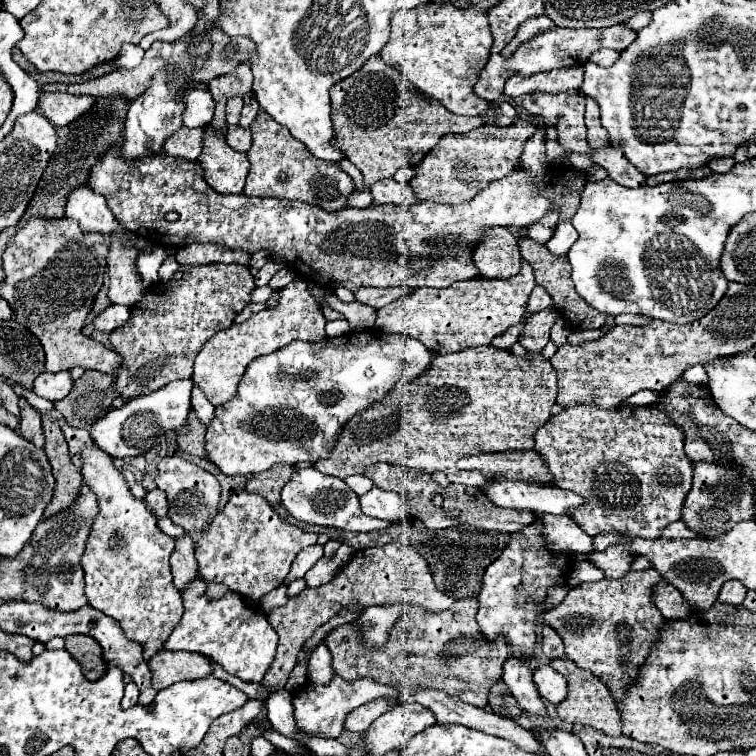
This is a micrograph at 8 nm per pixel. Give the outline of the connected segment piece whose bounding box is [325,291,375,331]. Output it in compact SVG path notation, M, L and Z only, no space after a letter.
M325 291L325 305L329 305L331 309L337 309L339 313L345 315L345 319L351 325L351 331L363 331L363 329L371 329L375 323L375 309L369 305L363 305L359 301L353 303L343 303L335 297L333 291Z

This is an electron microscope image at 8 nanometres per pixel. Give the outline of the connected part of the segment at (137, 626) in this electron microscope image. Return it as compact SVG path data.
M97 445L83 449L81 473L89 489L93 489L93 493L97 495L97 503L99 503L99 513L93 519L91 533L85 541L85 553L81 557L81 567L85 571L85 595L91 607L119 621L127 639L143 645L143 657L149 661L161 649L161 645L165 645L165 637L169 637L177 621L181 621L181 613L183 613L181 593L173 585L173 575L169 565L169 557L175 549L175 539L165 535L159 529L153 513L145 507L145 503L129 493L123 475L113 467L113 459Z

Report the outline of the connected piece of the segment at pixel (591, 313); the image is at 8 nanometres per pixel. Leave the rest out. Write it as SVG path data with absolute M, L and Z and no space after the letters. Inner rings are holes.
M521 239L519 241L519 249L521 249L521 257L533 267L533 273L535 273L535 281L547 289L547 293L551 295L553 299L553 307L573 325L573 329L599 329L603 323L605 323L605 317L603 313L597 313L595 309L591 309L575 291L573 287L573 281L571 281L571 267L569 267L569 261L563 259L563 257L555 257L547 251L545 245L539 245L531 239Z

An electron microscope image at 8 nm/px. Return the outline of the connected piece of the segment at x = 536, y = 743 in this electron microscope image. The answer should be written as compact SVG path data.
M423 689L423 691L417 691L413 693L413 699L421 705L425 705L437 719L437 723L457 723L457 725L465 725L469 729L475 729L475 731L481 731L481 733L489 733L489 735L495 735L495 737L503 737L511 743L515 743L519 749L525 749L529 753L545 753L545 745L541 745L541 739L537 737L535 731L527 731L523 727L519 727L515 721L507 719L507 717L501 717L501 715L495 715L491 711L485 711L485 709L477 709L473 705L467 705L463 701L459 701L457 697L451 697L443 691L433 691L433 689Z

